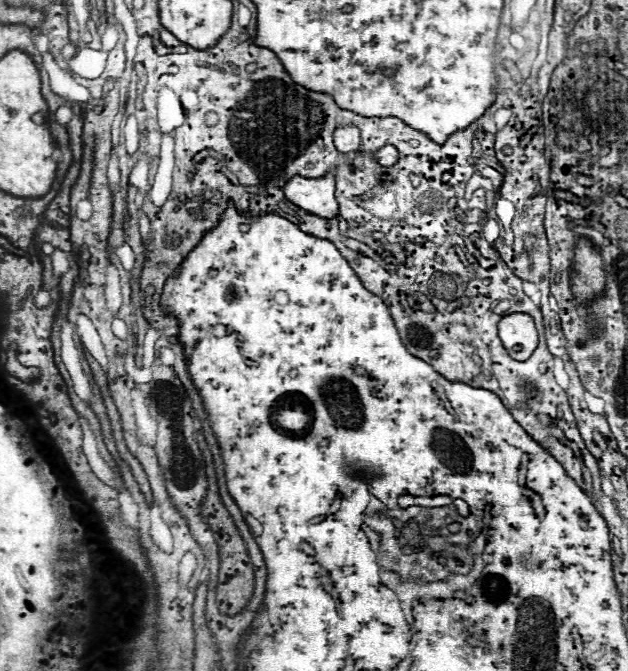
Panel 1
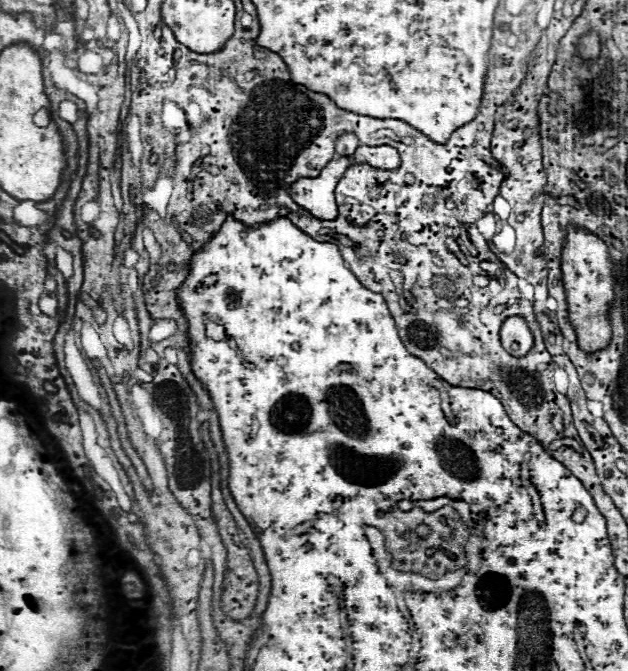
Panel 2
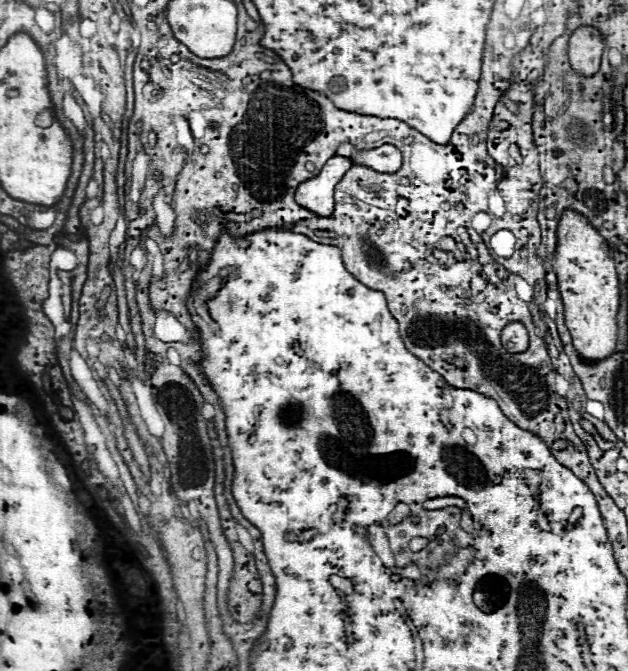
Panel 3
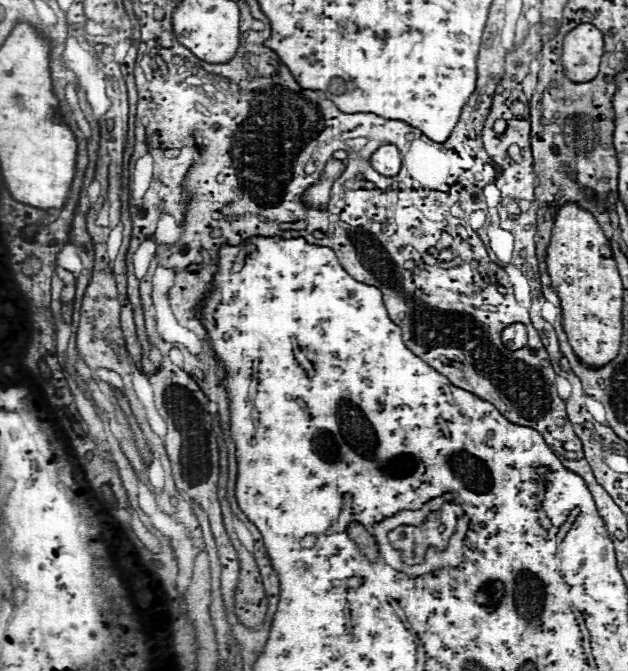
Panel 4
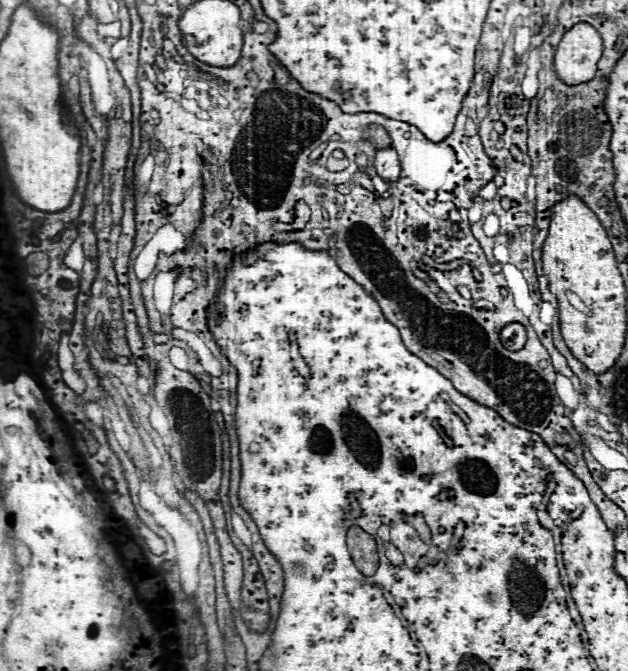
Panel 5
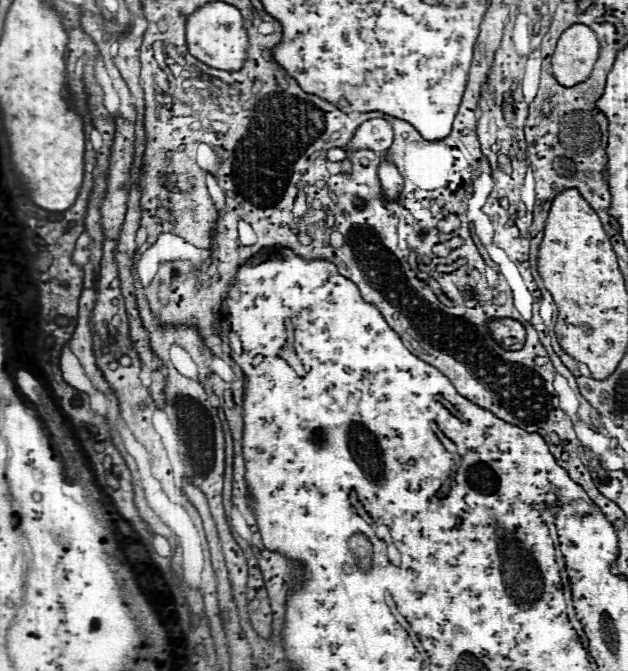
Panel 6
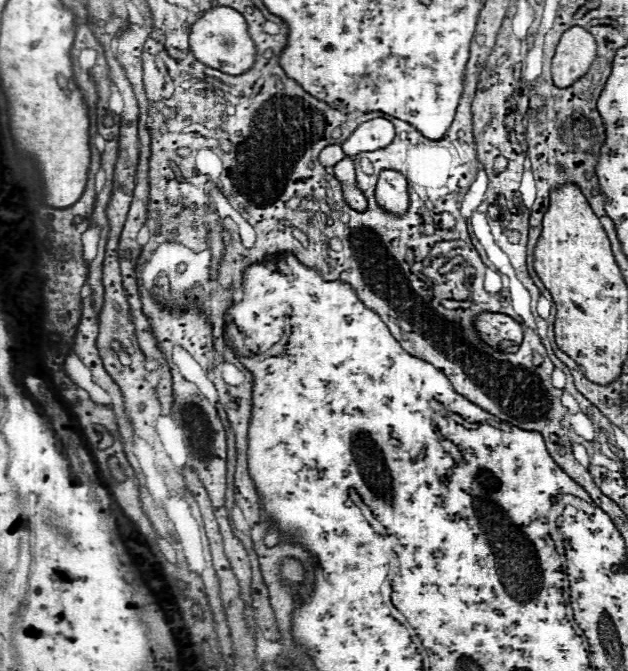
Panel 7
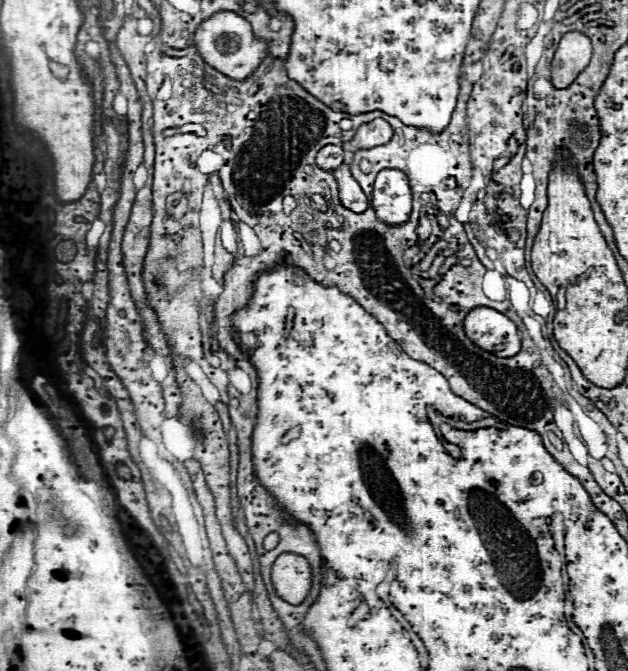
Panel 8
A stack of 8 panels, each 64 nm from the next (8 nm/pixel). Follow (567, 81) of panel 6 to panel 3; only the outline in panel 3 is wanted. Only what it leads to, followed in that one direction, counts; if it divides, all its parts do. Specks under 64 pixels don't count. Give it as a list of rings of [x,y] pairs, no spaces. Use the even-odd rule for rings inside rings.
[[[578,28],[570,38],[568,58],[572,68],[582,76],[592,76],[600,68],[602,57],[602,36],[596,28]]]

